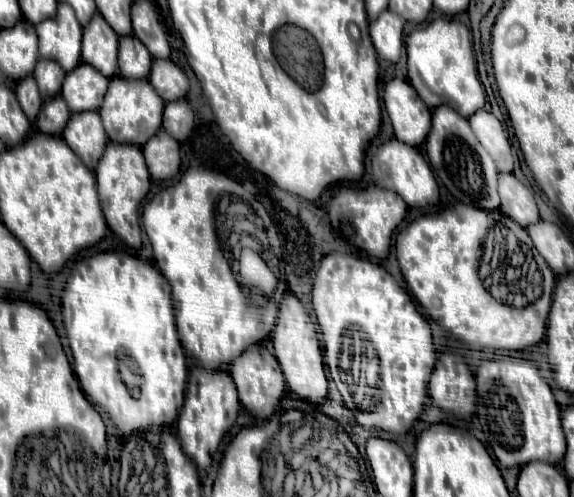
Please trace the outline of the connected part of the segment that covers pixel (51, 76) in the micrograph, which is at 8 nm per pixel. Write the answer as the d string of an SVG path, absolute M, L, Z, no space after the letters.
M39 58L33 76L35 76L37 84L39 84L43 100L49 100L49 98L53 98L53 94L59 94L61 82L65 78L65 70L61 68L61 64L57 60Z

